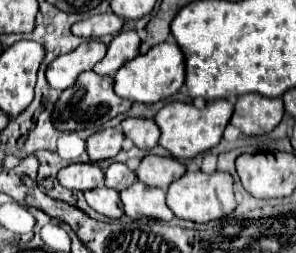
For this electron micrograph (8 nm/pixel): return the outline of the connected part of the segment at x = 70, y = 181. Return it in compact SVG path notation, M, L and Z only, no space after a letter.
M74 163L60 169L58 181L66 189L88 191L88 189L104 187L104 171L96 163Z

